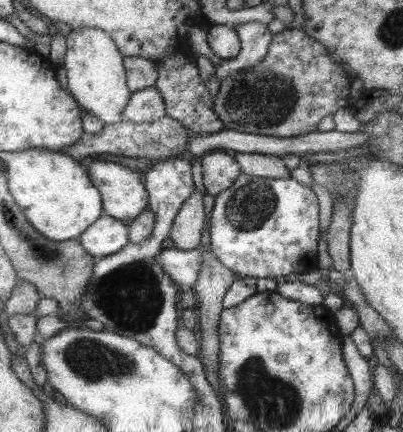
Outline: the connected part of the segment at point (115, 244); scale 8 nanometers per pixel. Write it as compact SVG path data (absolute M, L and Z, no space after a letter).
M103 214L81 236L83 249L95 259L117 253L128 242L128 226L119 219Z

